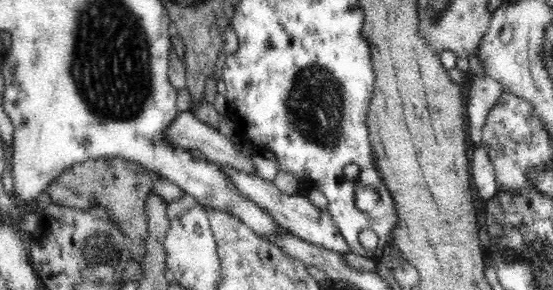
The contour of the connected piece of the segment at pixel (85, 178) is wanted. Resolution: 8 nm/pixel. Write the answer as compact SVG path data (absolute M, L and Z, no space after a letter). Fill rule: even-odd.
M119 157L89 159L81 164L65 169L53 183L50 183L47 193L55 204L91 205L98 198L101 205L108 206L116 216L119 228L128 234L132 240L132 254L135 262L143 263L145 259L145 241L148 235L148 216L146 215L146 197L152 195L153 178L151 171L134 161Z

